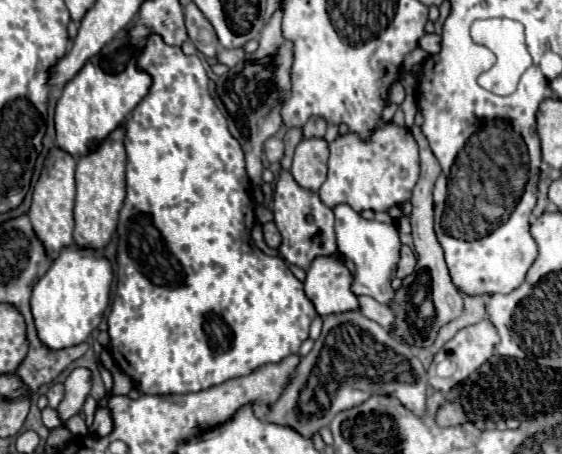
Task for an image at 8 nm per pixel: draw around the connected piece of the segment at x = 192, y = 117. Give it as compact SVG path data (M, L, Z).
M151 35L145 51L141 53L137 67L153 77L153 87L141 99L141 103L131 111L125 125L125 149L127 149L127 197L119 213L119 247L117 247L117 291L113 297L109 313L109 337L111 353L117 365L135 381L135 387L147 395L167 395L167 393L195 393L219 385L227 379L249 375L255 369L277 363L287 355L299 351L301 343L309 337L309 325L317 311L309 297L305 297L303 283L291 273L289 265L281 257L269 257L259 251L255 257L255 247L251 245L251 227L255 225L255 215L251 209L251 185L245 171L245 159L241 147L231 137L223 113L217 109L209 95L207 73L197 55L185 55L179 47L165 45L159 35Z

